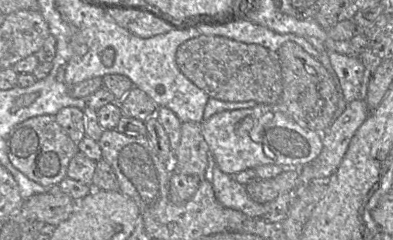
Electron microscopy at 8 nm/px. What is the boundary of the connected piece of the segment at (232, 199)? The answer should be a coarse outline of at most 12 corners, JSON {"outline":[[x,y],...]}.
{"outline":[[211,167],[209,178],[222,206],[249,218],[263,218],[264,204],[245,185]]}

